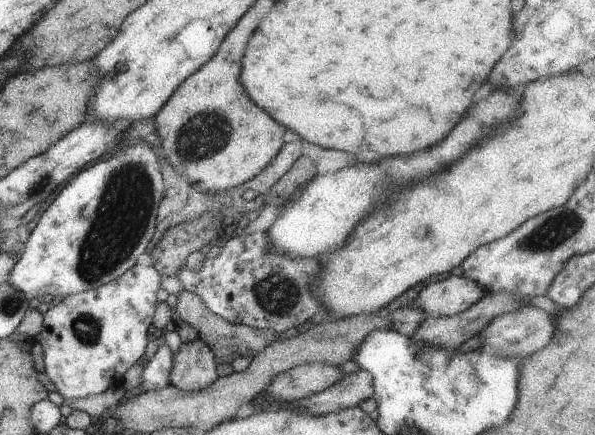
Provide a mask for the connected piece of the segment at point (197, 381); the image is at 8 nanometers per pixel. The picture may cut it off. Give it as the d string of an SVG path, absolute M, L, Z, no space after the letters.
M199 338L182 343L173 358L170 381L173 386L185 392L202 389L218 379L216 357Z

